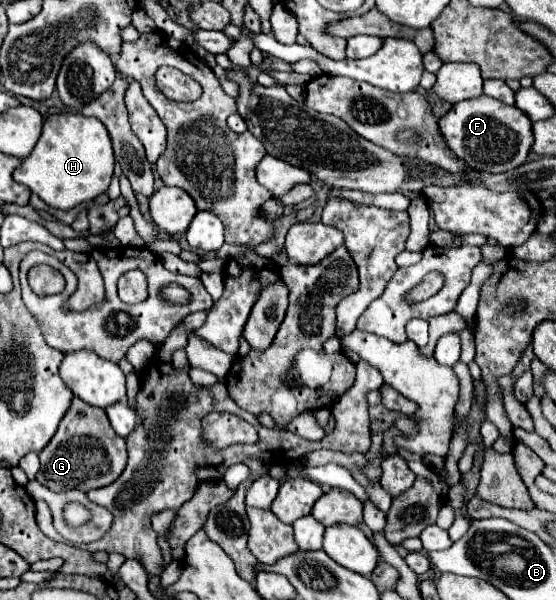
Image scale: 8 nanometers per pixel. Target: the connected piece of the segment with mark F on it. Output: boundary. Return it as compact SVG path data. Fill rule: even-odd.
M489 96L455 104L445 116L439 118L439 130L453 154L469 168L495 174L509 172L511 168L517 168L521 162L525 162L533 144L531 120L519 108L507 106Z

